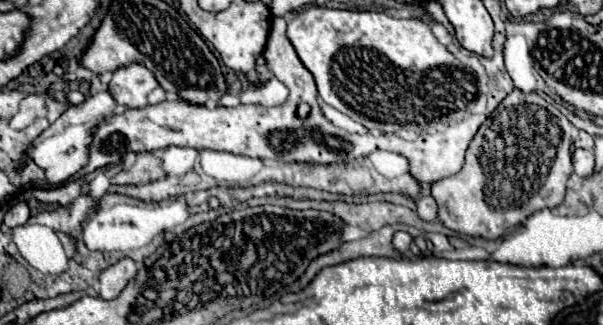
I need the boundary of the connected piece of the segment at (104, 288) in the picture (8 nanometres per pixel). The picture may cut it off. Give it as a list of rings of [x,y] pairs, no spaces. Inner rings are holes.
[[[123,258],[123,260],[115,262],[113,266],[105,268],[99,276],[99,282],[101,282],[99,296],[103,300],[117,298],[121,294],[121,290],[127,286],[127,282],[135,278],[135,274],[137,274],[137,268],[131,258]]]

